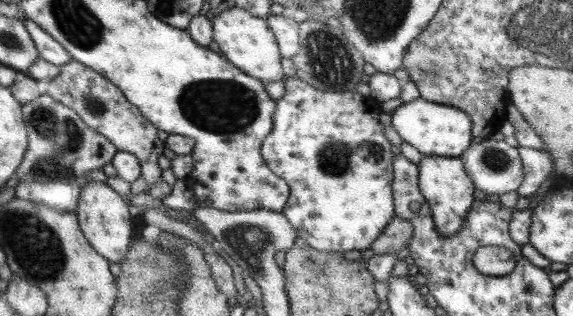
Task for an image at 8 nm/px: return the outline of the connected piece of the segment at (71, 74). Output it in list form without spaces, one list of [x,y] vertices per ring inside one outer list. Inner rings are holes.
[[[69,59],[58,69],[59,73],[51,81],[46,81],[45,94],[74,111],[85,125],[105,137],[116,151],[132,153],[139,162],[140,176],[145,180],[148,188],[155,181],[161,180],[161,169],[156,161],[163,152],[164,144],[157,138],[158,129],[155,129],[117,88],[85,65]]]

